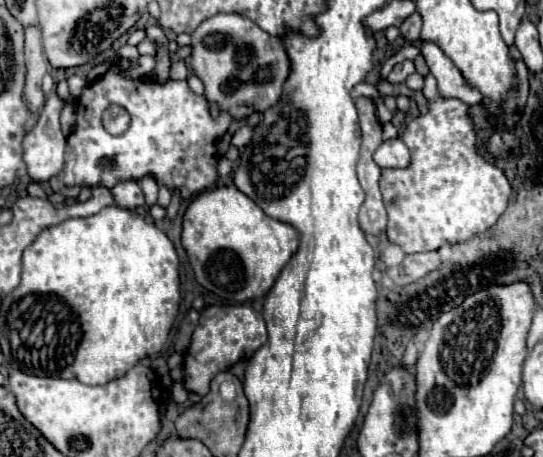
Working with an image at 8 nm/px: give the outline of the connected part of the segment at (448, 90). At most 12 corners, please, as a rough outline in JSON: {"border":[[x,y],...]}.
{"border":[[435,43],[420,50],[443,97],[467,105],[483,105],[481,91],[461,71]]}

